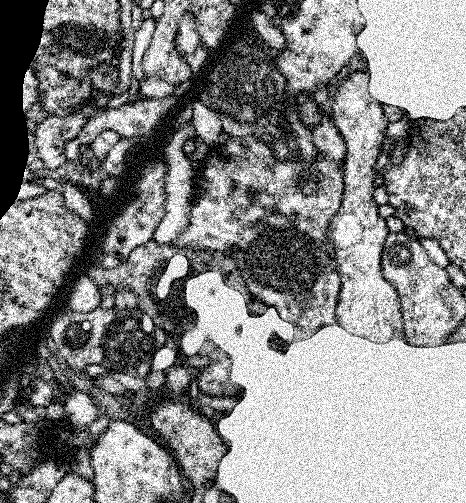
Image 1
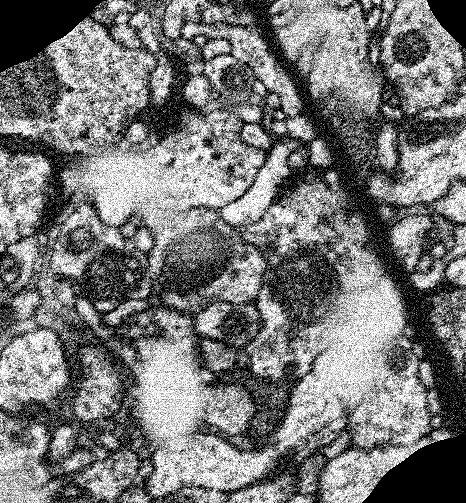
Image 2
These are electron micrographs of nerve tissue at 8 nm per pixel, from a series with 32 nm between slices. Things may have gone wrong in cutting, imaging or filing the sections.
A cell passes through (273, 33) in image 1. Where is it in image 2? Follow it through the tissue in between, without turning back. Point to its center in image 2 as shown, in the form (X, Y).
(387, 145)

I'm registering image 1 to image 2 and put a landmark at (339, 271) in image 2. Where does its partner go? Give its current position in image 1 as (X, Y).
(301, 228)

